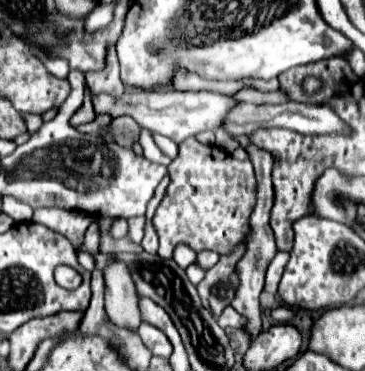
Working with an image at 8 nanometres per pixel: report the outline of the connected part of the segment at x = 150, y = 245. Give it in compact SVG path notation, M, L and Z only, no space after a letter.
M152 220L146 222L146 232L144 232L144 238L142 238L142 248L146 252L156 252L158 250L158 236L156 236L154 226L152 226Z

